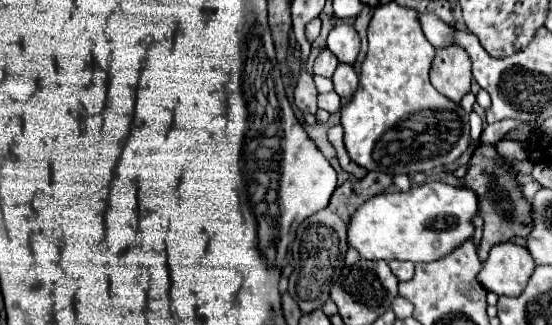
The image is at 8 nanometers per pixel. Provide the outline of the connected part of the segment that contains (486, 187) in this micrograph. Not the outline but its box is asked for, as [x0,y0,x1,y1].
[463,144,533,262]

